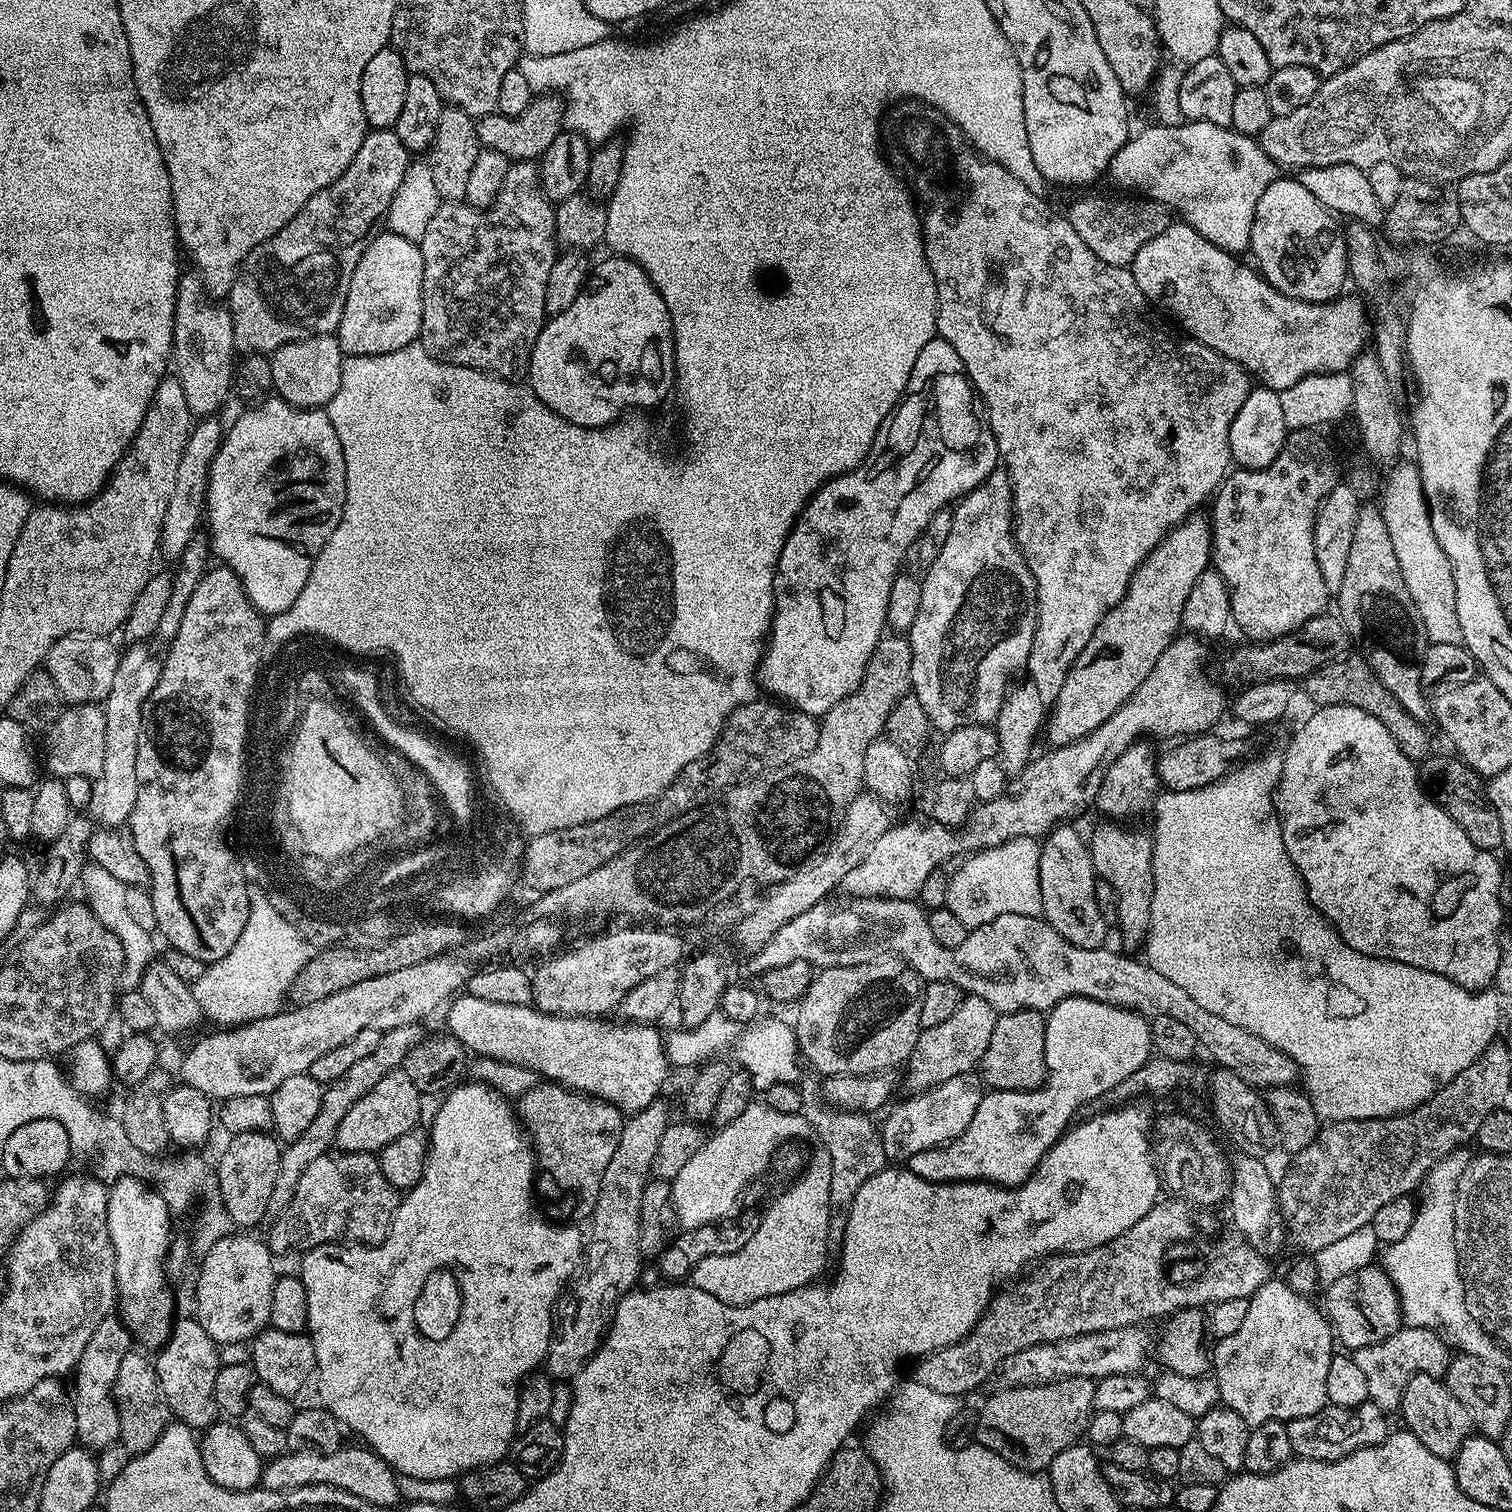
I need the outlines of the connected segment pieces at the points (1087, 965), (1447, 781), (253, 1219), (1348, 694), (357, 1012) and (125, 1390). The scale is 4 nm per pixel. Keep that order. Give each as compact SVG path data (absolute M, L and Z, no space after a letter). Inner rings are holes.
M853 896L844 898L844 901L835 908L831 899L824 900L821 904L810 906L804 914L798 914L766 946L747 957L748 968L755 974L769 972L771 968L786 966L790 962L806 962L813 969L837 968L838 966L858 966L870 958L896 958L905 960L913 968L920 979L927 982L954 982L970 996L986 998L990 1006L994 1006L997 1013L1017 1012L1018 1010L1034 1010L1044 1014L1049 1008L1054 1007L1071 996L1090 998L1098 1002L1113 1004L1119 1008L1131 1008L1145 1018L1153 1016L1169 1016L1178 1022L1190 1026L1194 1030L1197 1045L1204 1048L1216 1059L1215 1063L1226 1070L1234 1070L1242 1082L1252 1085L1257 1090L1269 1088L1287 1088L1295 1085L1298 1080L1296 1064L1282 1050L1262 1042L1258 1034L1250 1034L1250 1030L1242 1030L1234 1026L1234 1022L1226 1022L1226 1018L1218 1018L1218 1014L1210 1014L1210 1010L1202 1010L1186 990L1181 990L1175 982L1170 982L1163 974L1158 974L1146 962L1139 959L1131 960L1128 956L1119 956L1111 952L1108 946L1098 948L1083 948L1074 946L1054 930L1048 921L1039 916L1026 914L1002 914L1002 918L994 918L994 922L986 922L982 926L971 929L962 942L962 946L947 948L934 942L934 933L930 930L928 912L915 899L891 900L885 896Z
M1432 754L1419 765L1418 771L1420 783L1424 785L1428 795L1447 810L1450 818L1454 818L1454 822L1458 822L1462 830L1466 830L1466 838L1470 838L1472 847L1489 854L1501 847L1503 840L1498 813L1487 798L1485 781L1470 765L1452 754Z
M268 1132L238 1134L229 1141L220 1156L220 1165L217 1168L215 1165L214 1180L220 1183L218 1195L233 1225L240 1227L241 1224L244 1227L241 1229L252 1230L263 1216L269 1215L268 1203L270 1194L274 1194L274 1177L278 1175L282 1144Z
M1348 654L1341 659L1332 660L1326 666L1311 672L1303 684L1313 705L1321 708L1354 706L1358 710L1366 710L1366 714L1374 714L1374 718L1378 718L1378 722L1382 722L1382 726L1390 730L1390 735L1394 737L1394 742L1398 742L1402 754L1406 754L1413 762L1423 761L1429 755L1428 736L1420 729L1423 727L1400 705L1398 698L1394 698L1394 694L1390 694L1390 690L1386 690L1386 686L1378 682L1374 670L1370 670L1363 656Z
M456 954L435 956L418 966L406 966L402 970L394 970L378 978L366 978L366 982L358 982L358 986L338 990L330 994L330 998L322 998L322 1002L292 1006L289 1007L289 1012L277 1010L270 1016L261 1017L260 1020L250 1020L227 1030L216 1030L220 1032L210 1033L185 1054L184 1061L180 1064L179 1079L194 1086L194 1090L202 1090L202 1094L206 1094L213 1102L242 1098L242 1094L271 1097L272 1092L278 1090L282 1082L286 1082L286 1078L294 1078L294 1074L307 1072L319 1056L334 1050L334 1046L342 1046L342 1042L354 1038L358 1030L377 1028L382 1033L389 1032L394 1026L424 1022L440 1003L443 1005L467 985L470 968L467 968L460 958Z
M129 1350L122 1358L116 1385L112 1388L116 1409L120 1415L119 1443L124 1444L130 1454L150 1450L150 1446L158 1442L158 1438L168 1429L170 1423L168 1401L160 1391L155 1363L149 1357L147 1360L143 1351L136 1351L140 1350Z

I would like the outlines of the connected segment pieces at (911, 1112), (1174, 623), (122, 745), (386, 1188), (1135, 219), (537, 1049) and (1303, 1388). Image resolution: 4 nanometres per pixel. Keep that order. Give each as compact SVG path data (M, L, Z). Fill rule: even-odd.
M969 1074L950 1078L936 1088L927 1089L919 1094L909 1095L888 1117L880 1128L884 1152L892 1162L907 1162L921 1150L930 1150L939 1144L949 1144L974 1118L978 1102L983 1098L985 1089L979 1075Z
M1190 515L1177 528L1169 530L1164 541L1137 566L1122 602L1109 610L1106 618L1098 622L1094 634L1090 634L1090 642L1086 642L1082 654L1078 654L1072 663L1066 682L1062 682L1062 691L1047 713L1046 736L1048 732L1049 745L1063 746L1098 730L1098 726L1102 726L1102 722L1106 722L1106 718L1110 718L1110 714L1114 714L1114 710L1122 707L1130 694L1142 686L1146 674L1154 670L1154 662L1162 658L1162 650L1166 650L1166 646L1176 639L1182 628L1180 619L1186 598L1190 598L1190 589L1202 573L1209 571L1212 559L1212 521L1207 515L1200 515Z
M132 646L127 650L129 652L125 651L120 657L118 674L114 674L114 686L110 686L110 694L102 704L106 714L106 758L102 762L98 799L94 804L94 812L100 815L99 823L113 830L127 825L134 810L134 798L138 798L136 771L142 706L158 682L162 663L161 657L155 656L148 646Z
M340 1152L314 1158L298 1181L294 1198L275 1217L266 1243L273 1253L303 1254L323 1244L355 1242L375 1246L388 1237L401 1193L386 1182L379 1159L370 1152Z
M1084 196L1066 209L1068 221L1078 230L1082 242L1098 254L1107 264L1119 268L1131 265L1132 259L1150 242L1162 234L1162 230L1174 223L1173 213L1168 205L1151 198L1132 198L1136 200L1111 200L1108 196Z
M467 994L457 995L447 1008L447 1031L458 1038L458 1042L462 1042L469 1053L477 1052L480 1058L501 1060L507 1064L516 1064L519 1068L528 1068L545 1081L573 1088L575 1092L585 1092L588 1096L597 1096L625 1114L638 1113L654 1103L661 1095L664 1079L670 1071L668 1056L664 1053L664 1036L656 1033L657 1029L651 1024L619 1022L608 1028L607 1019L604 1018L545 1016L543 1012L537 1012L535 1007L526 1004L490 1002L486 998L474 998Z
M1277 1278L1269 1279L1247 1301L1242 1327L1230 1334L1230 1338L1216 1340L1212 1350L1212 1372L1218 1382L1223 1407L1234 1410L1249 1426L1267 1420L1287 1422L1318 1414L1318 1410L1328 1404L1326 1378L1334 1355L1334 1333L1321 1305Z

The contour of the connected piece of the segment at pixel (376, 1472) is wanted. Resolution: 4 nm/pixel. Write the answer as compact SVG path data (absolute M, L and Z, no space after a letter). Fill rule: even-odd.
M342 1446L334 1454L322 1455L321 1452L307 1450L289 1450L282 1456L269 1459L263 1465L260 1484L270 1490L294 1490L311 1484L329 1484L346 1490L371 1504L392 1510L396 1503L401 1503L400 1482L397 1473L388 1467L382 1457L371 1448L348 1448Z

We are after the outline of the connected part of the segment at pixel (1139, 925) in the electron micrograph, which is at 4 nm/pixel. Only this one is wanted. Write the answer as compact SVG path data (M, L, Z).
M1100 822L1090 836L1092 865L1099 879L1110 882L1116 895L1116 920L1120 924L1120 936L1124 940L1143 941L1150 926L1150 902L1154 902L1154 866L1152 865L1152 837L1147 831L1139 832L1136 826L1125 826L1120 822Z

